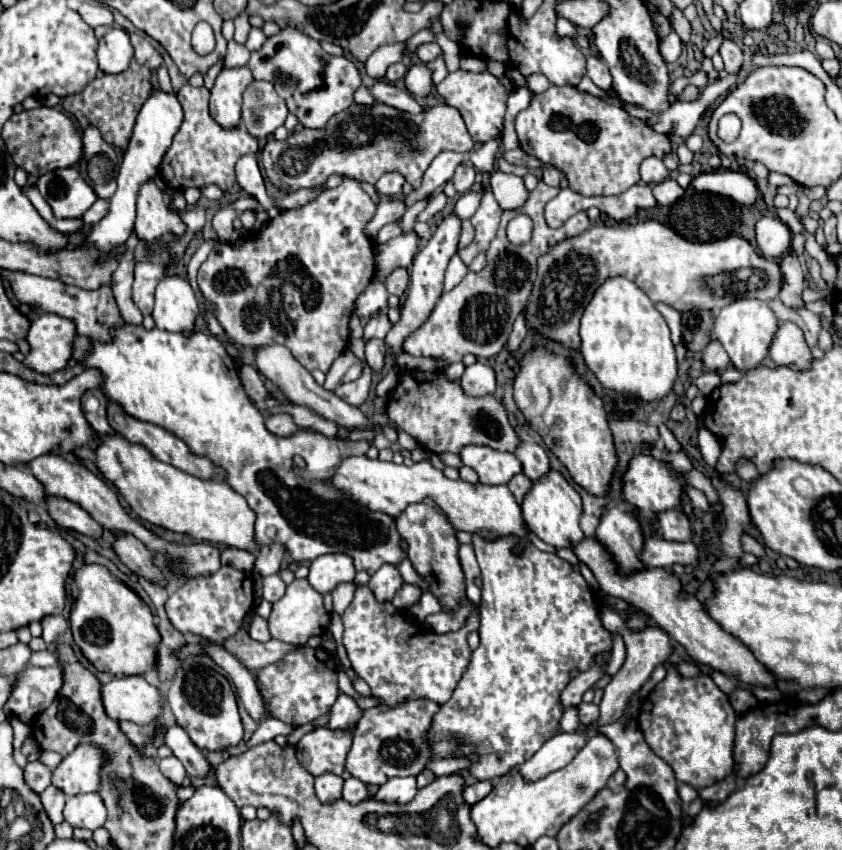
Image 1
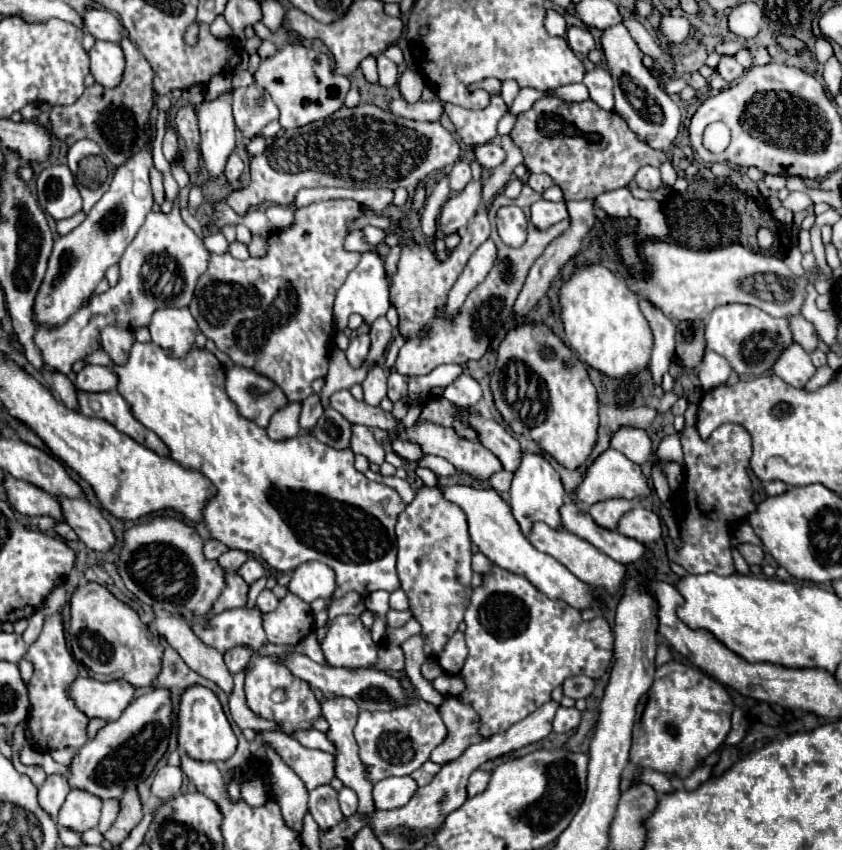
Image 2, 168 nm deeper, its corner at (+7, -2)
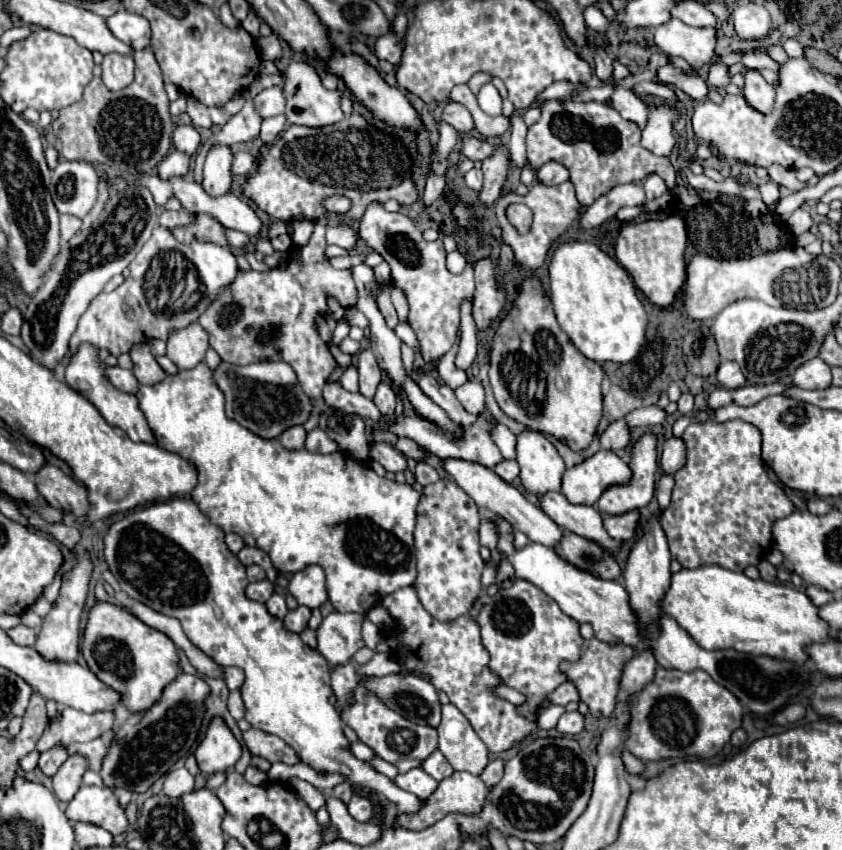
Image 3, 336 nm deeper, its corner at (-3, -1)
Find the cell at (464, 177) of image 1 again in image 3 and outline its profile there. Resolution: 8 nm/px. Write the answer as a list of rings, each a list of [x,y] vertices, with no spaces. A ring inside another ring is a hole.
[[[470,169],[470,171],[464,175],[464,179],[466,179],[466,185],[468,185],[470,189],[474,189],[474,191],[480,191],[480,189],[482,189],[484,177],[482,177],[482,171],[480,171],[480,169]]]

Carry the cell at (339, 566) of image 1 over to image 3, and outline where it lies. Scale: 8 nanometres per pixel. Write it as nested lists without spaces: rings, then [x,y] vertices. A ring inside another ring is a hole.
[[[310,565],[298,573],[288,583],[288,593],[294,595],[294,599],[304,607],[320,607],[326,597],[326,575],[322,573],[322,567]]]

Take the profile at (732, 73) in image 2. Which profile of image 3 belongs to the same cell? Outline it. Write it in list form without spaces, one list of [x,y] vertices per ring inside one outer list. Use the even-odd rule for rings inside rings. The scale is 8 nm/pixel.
[[[746,71],[746,85],[744,85],[744,97],[748,105],[764,115],[772,113],[776,91],[770,83],[764,81],[764,77],[758,71]]]

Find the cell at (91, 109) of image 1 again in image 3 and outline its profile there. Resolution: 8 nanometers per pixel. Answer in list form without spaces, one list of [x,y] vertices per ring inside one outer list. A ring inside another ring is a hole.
[[[142,49],[134,53],[136,79],[122,91],[108,91],[102,81],[92,79],[80,101],[60,111],[52,131],[60,141],[60,155],[86,163],[98,163],[114,173],[138,175],[152,173],[168,155],[174,125],[170,121],[170,101],[164,91],[162,71],[154,53]]]

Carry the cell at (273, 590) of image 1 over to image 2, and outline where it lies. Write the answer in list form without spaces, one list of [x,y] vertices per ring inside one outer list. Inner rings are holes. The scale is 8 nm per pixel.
[[[264,588],[264,590],[260,592],[260,596],[258,596],[258,608],[260,608],[262,612],[270,612],[270,610],[274,610],[276,606],[278,606],[278,598],[272,594],[272,590]]]

